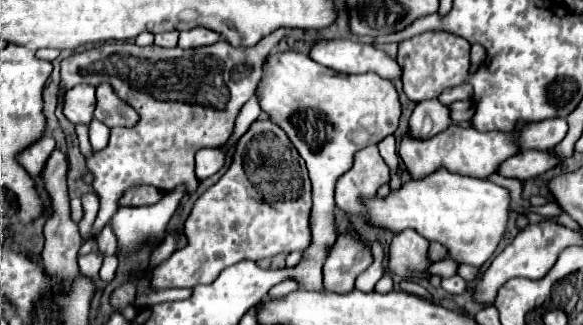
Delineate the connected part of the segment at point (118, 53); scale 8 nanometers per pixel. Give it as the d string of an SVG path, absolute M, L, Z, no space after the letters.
M277 29L253 47L233 47L231 43L221 39L213 45L195 47L195 49L187 49L187 51L181 47L173 47L173 49L163 49L157 45L139 47L131 41L117 41L117 43L101 43L99 47L85 49L81 53L77 51L71 57L61 61L61 83L63 83L65 91L73 89L75 85L81 85L81 83L97 87L99 83L105 81L113 87L113 91L119 95L119 99L129 103L139 113L139 121L135 127L111 129L107 147L103 151L93 151L91 157L87 159L87 169L93 171L93 175L95 175L93 189L101 199L101 209L93 223L93 235L97 235L105 227L105 223L111 219L113 211L117 209L115 201L119 199L119 195L125 189L129 189L129 185L133 187L137 183L145 183L145 185L153 185L161 191L173 191L175 187L183 185L185 195L179 205L183 205L197 191L199 183L197 183L197 177L193 175L195 153L201 147L213 147L213 145L221 145L221 143L229 141L229 137L233 135L235 119L237 119L241 107L245 105L245 101L249 101L253 97L257 83L263 75L261 67L263 67L265 57L275 49L275 45L281 41L283 35L285 35L285 31Z

